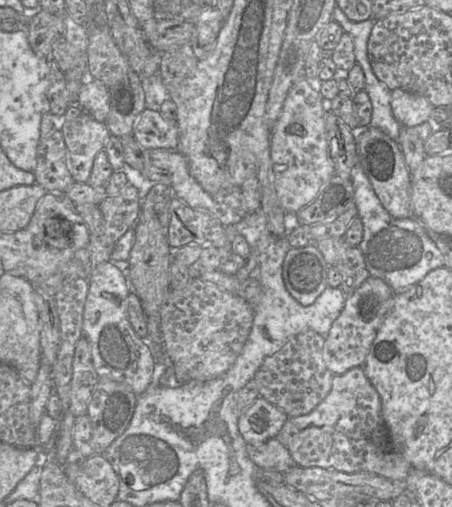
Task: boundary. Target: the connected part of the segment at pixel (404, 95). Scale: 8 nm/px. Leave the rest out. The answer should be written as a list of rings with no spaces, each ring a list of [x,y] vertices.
[[[402,89],[391,91],[390,105],[394,118],[403,127],[415,127],[430,121],[434,109],[427,98]]]

